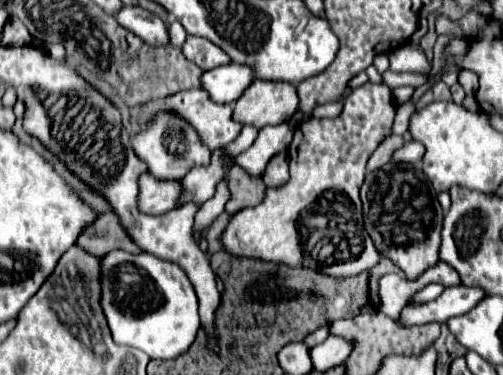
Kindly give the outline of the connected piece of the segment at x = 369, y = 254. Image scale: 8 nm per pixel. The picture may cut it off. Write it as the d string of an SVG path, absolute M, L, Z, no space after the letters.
M366 82L364 86L352 90L344 100L344 108L338 118L308 120L294 130L294 140L288 148L292 154L290 162L290 182L282 188L266 190L264 200L254 208L244 208L230 218L226 232L222 234L224 248L234 256L250 256L266 262L282 262L286 266L306 266L328 276L346 278L358 276L360 272L376 266L380 254L372 238L364 230L362 202L358 190L364 182L366 162L378 144L390 136L390 128L396 116L396 102L392 90L384 84Z

